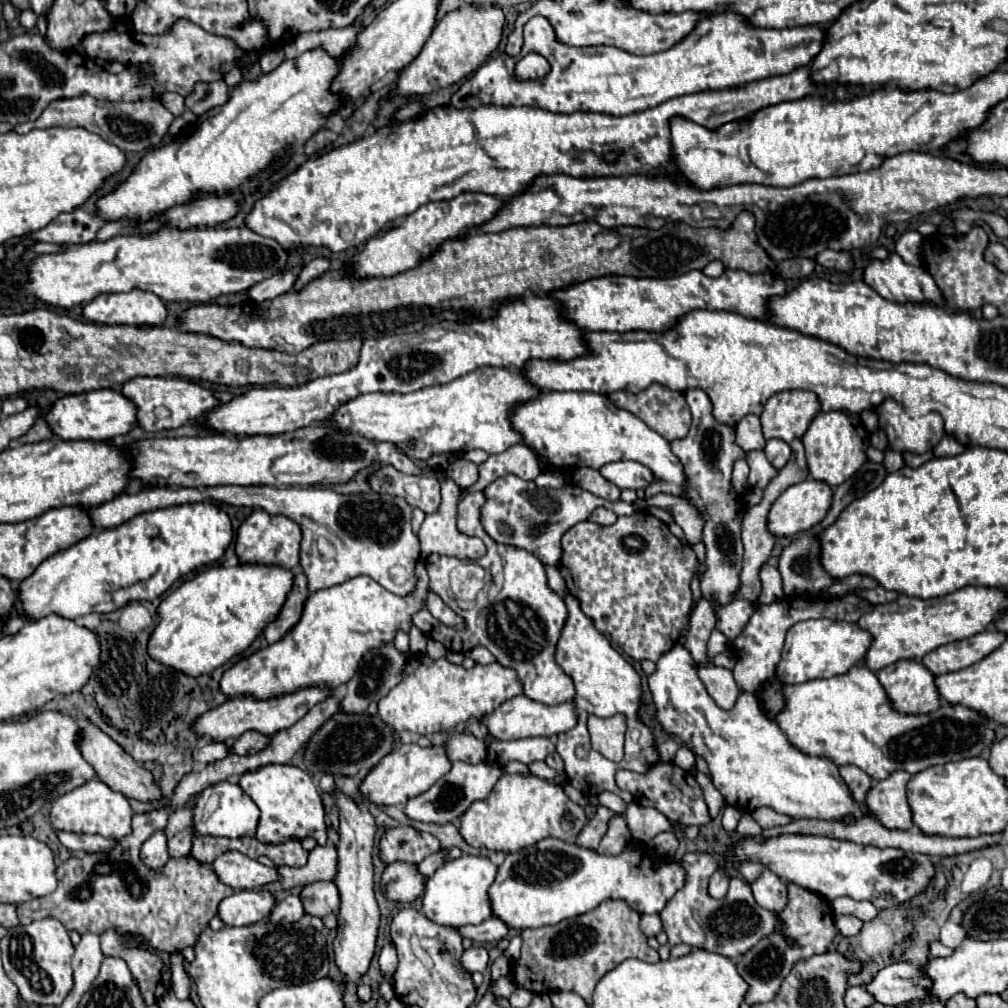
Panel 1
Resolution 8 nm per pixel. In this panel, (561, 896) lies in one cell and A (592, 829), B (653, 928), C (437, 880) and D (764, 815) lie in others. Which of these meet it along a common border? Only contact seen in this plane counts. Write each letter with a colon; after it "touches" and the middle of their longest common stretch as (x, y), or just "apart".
A: touches (585, 847)
B: touches (649, 913)
C: touches (489, 889)
D: apart

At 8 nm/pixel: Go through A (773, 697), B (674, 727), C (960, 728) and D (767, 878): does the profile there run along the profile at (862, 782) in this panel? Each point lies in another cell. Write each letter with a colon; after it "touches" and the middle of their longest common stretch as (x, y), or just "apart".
A: apart
B: touches (848, 787)
C: touches (859, 768)
D: apart

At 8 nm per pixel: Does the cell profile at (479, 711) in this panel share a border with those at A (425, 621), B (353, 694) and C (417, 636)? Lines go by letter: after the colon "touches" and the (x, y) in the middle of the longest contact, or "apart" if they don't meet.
A: touches (516, 673)
B: touches (398, 682)
C: touches (417, 652)

